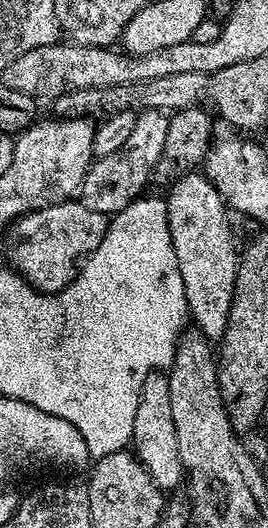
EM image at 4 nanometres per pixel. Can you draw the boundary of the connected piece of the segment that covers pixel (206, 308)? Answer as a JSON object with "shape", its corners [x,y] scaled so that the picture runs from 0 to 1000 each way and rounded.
{"shape":[[[728,324],[687,326],[649,341],[616,373],[634,451],[690,542],[701,598],[776,644],[810,646],[828,640],[851,610],[892,479],[869,456],[847,384],[769,330],[713,326]]]}

